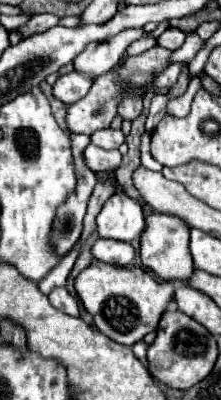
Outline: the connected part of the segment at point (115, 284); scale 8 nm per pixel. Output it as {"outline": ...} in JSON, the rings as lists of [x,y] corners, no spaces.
{"outline":[[[94,262],[82,270],[74,284],[76,294],[86,312],[92,314],[96,328],[124,346],[136,344],[158,326],[160,316],[174,296],[174,286],[174,282],[156,282],[140,268],[116,268],[102,262]]]}

